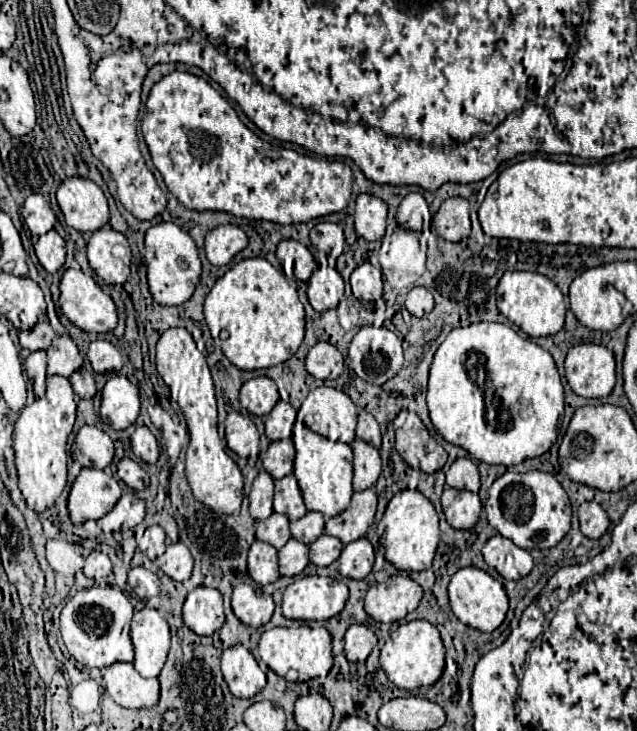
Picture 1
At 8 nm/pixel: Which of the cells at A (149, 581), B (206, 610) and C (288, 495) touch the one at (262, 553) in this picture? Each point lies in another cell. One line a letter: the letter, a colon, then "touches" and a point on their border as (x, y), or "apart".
A: apart
B: apart
C: apart

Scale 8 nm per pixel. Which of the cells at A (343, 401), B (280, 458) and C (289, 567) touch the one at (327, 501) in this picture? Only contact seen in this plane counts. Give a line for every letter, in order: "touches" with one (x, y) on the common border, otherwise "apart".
A: touches (322, 435)
B: touches (294, 454)
C: apart

